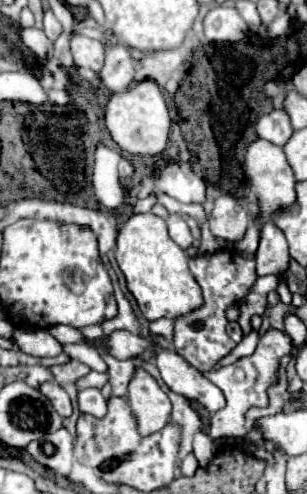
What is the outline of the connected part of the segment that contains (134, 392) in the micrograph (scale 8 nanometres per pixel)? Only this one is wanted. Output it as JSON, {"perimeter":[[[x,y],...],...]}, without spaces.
{"perimeter":[[[141,366],[135,368],[135,374],[129,382],[127,402],[137,418],[141,434],[153,434],[161,430],[171,420],[169,398],[159,388],[153,376]]]}

